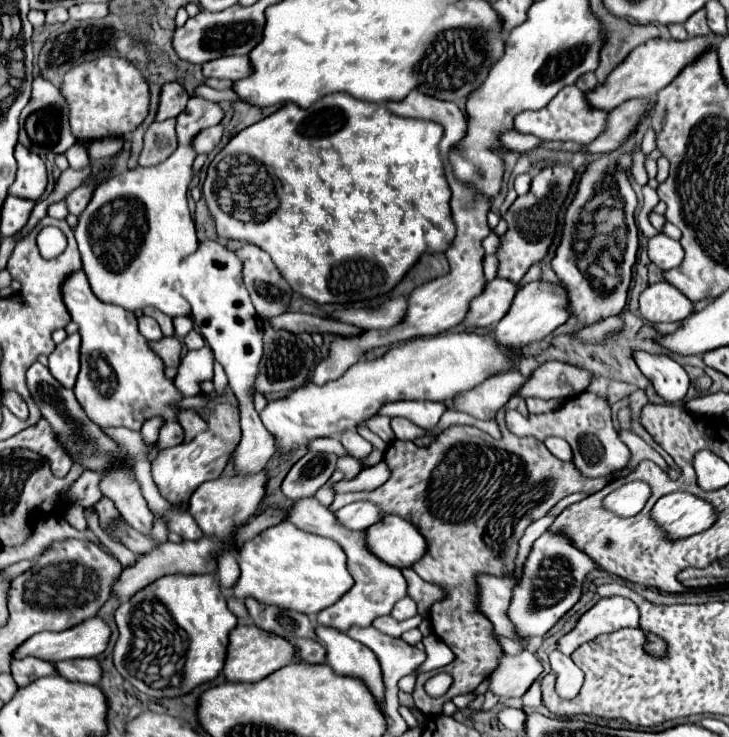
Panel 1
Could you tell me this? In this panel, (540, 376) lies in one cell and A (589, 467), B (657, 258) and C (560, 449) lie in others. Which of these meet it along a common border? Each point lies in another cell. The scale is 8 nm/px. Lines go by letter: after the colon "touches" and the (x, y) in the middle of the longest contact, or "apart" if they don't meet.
A: touches (575, 395)
B: apart
C: apart

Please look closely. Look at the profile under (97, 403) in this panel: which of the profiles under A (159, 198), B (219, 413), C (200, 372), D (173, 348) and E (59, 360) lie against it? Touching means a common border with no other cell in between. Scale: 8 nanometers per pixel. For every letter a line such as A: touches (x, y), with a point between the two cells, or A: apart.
A: touches (101, 299)
B: touches (172, 446)
C: touches (177, 388)
D: touches (156, 354)
E: touches (80, 359)

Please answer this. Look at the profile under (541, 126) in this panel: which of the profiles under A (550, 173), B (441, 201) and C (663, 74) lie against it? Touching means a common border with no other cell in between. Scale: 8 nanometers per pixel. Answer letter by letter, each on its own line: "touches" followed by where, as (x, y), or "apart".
A: apart
B: apart
C: touches (592, 107)

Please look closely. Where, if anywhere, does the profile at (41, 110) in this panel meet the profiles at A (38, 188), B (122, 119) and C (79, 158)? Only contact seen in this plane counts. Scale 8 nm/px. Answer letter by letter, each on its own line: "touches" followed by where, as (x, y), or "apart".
A: touches (30, 150)
B: touches (69, 115)
C: touches (70, 146)

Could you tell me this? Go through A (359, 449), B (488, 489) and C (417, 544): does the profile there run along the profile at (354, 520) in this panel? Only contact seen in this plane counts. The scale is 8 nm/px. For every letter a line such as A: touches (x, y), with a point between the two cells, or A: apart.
A: apart
B: touches (359, 501)
C: touches (372, 524)

